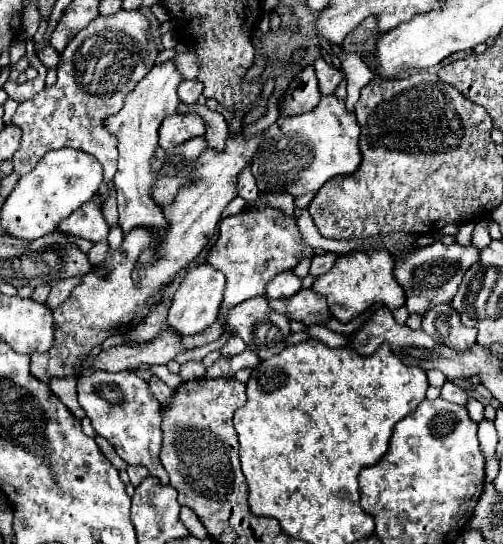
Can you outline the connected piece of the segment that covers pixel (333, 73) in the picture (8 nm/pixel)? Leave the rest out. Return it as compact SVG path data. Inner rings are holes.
M318 59L314 63L314 71L316 71L318 83L320 83L320 93L322 95L334 95L338 85L346 79L342 69L338 69L336 65L328 65L324 59Z

